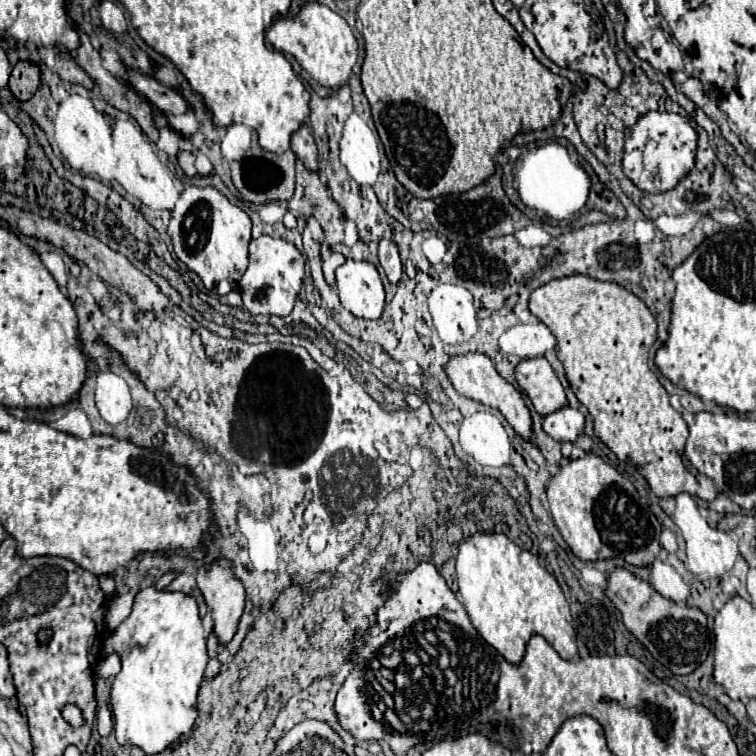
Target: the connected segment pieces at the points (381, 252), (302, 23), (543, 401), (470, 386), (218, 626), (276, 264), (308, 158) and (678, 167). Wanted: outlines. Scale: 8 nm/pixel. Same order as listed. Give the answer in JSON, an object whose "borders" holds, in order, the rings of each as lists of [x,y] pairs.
{"borders":[[[[381,240],[379,248],[377,248],[377,256],[379,256],[379,264],[381,264],[383,272],[387,274],[389,282],[397,284],[399,278],[401,278],[401,272],[403,272],[397,246],[393,242],[389,242],[389,240]]],[[[317,2],[303,4],[297,16],[283,16],[275,20],[267,30],[267,40],[275,50],[293,54],[301,68],[311,74],[311,78],[329,88],[343,86],[357,62],[357,40],[353,30],[339,14]]],[[[545,358],[521,360],[515,368],[515,380],[541,416],[563,408],[567,402],[563,386]]],[[[467,352],[463,356],[451,356],[449,362],[445,364],[445,372],[447,372],[451,384],[455,386],[455,390],[459,394],[463,394],[471,400],[477,400],[485,406],[497,408],[505,416],[505,420],[515,428],[517,434],[521,434],[523,438],[531,436],[531,414],[529,414],[521,394],[497,374],[497,370],[495,370],[493,362],[489,360],[489,356],[485,356],[481,352]]],[[[215,562],[197,570],[197,586],[205,594],[213,618],[213,634],[221,646],[227,646],[237,632],[245,608],[245,588],[233,578],[229,562]]],[[[259,236],[249,244],[249,266],[239,282],[243,306],[253,316],[289,316],[305,278],[305,260],[295,244],[273,236]]],[[[305,124],[301,126],[293,138],[291,138],[291,150],[295,152],[295,156],[305,164],[305,168],[309,168],[311,172],[319,170],[319,162],[317,162],[317,146],[311,134],[311,128]]],[[[651,112],[649,116],[637,122],[631,138],[625,140],[623,172],[645,192],[665,192],[671,190],[691,168],[697,150],[697,134],[689,122],[679,114],[669,112]]]]}

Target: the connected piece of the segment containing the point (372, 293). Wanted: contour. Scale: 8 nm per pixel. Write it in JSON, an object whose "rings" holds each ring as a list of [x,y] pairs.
{"rings":[[[347,260],[335,270],[337,294],[345,310],[363,320],[375,320],[385,306],[385,290],[377,268],[369,262]]]}

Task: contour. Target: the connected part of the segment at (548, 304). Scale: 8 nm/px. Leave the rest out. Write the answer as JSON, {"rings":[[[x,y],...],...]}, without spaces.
{"rings":[[[585,274],[555,278],[529,296],[529,310],[535,314],[557,338],[557,358],[565,368],[571,390],[577,400],[587,406],[593,416],[595,436],[619,458],[637,464],[641,476],[649,482],[655,496],[675,496],[687,492],[701,500],[713,500],[717,490],[705,476],[695,476],[683,464],[683,448],[687,440],[687,424],[677,410],[671,408],[665,388],[649,368],[649,348],[657,338],[657,322],[649,308],[629,290],[615,282],[601,282]]]}

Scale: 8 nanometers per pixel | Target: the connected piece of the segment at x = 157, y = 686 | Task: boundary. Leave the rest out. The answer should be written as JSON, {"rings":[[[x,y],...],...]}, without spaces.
{"rings":[[[153,586],[141,590],[135,596],[131,616],[121,626],[117,626],[105,642],[105,654],[117,652],[121,658],[121,672],[115,676],[111,688],[113,730],[121,746],[137,746],[145,754],[159,754],[181,734],[191,730],[197,718],[197,690],[207,664],[205,644],[207,640],[203,636],[195,598],[185,596],[181,592],[157,592]]]}

